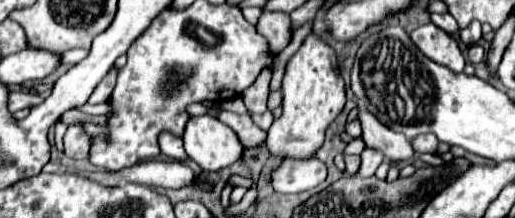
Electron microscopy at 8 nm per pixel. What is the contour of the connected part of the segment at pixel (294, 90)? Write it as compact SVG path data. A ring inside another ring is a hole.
M309 33L297 53L287 61L283 75L283 115L267 131L267 149L271 153L281 153L283 157L311 157L325 141L325 131L329 123L341 113L345 105L345 83L337 67L335 51L315 33Z

